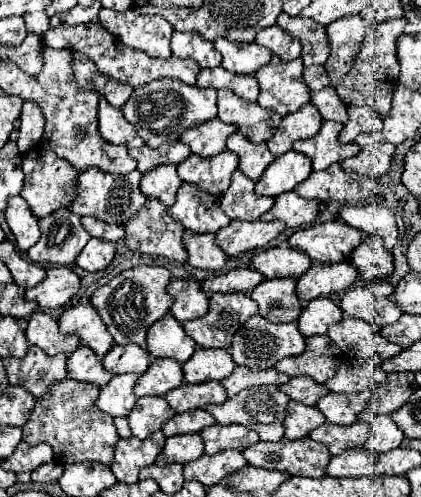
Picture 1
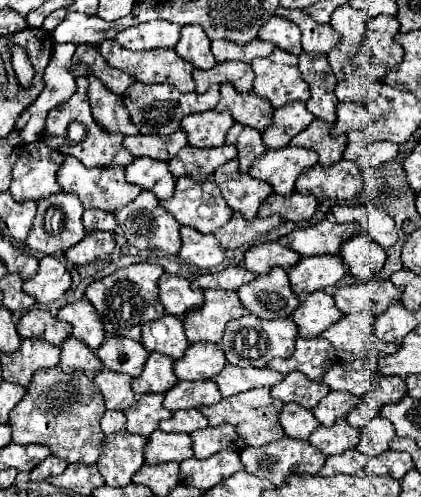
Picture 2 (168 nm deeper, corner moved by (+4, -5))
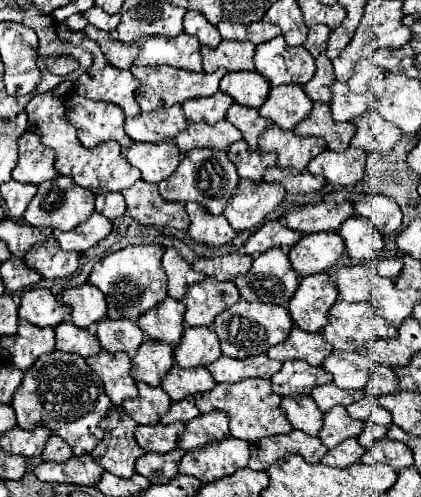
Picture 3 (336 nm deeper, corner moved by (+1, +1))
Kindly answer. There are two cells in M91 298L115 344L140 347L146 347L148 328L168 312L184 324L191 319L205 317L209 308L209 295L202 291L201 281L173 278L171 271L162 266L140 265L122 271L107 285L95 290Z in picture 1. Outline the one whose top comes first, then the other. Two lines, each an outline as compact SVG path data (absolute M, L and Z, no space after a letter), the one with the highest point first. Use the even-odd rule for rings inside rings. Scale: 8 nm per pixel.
M140 265L122 271L107 283L95 290L92 305L106 324L113 341L118 345L136 344L146 347L148 328L171 312L173 297L167 293L171 271L162 266Z
M172 278L167 288L173 297L171 315L181 324L191 319L205 317L209 308L209 295L202 291L201 281L193 279Z

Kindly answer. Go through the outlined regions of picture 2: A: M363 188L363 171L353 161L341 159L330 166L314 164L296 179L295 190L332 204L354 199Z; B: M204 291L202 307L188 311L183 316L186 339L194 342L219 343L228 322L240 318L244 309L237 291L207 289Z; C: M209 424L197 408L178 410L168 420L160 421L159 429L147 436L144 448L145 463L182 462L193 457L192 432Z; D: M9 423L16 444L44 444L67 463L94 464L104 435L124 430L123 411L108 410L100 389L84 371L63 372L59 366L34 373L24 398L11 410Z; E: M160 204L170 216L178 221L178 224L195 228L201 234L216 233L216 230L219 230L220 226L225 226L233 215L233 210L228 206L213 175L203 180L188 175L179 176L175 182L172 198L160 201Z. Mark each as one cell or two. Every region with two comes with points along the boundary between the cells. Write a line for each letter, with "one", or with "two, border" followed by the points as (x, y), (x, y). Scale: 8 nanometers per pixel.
A: one
B: one
C: two, border (159, 429), (166, 432), (182, 432), (190, 435)
D: two, border (107, 409), (100, 419), (100, 426), (105, 434)
E: one

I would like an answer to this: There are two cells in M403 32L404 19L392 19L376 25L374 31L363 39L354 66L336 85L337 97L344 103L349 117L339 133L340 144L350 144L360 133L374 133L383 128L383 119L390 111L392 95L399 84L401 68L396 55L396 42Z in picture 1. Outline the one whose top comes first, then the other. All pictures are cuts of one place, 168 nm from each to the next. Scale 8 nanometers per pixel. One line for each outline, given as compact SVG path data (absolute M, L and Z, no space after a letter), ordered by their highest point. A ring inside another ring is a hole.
M392 19L376 25L374 31L366 35L354 60L354 66L335 88L337 97L342 100L346 108L369 107L374 109L382 120L386 118L391 108L392 95L399 84L401 68L396 55L396 42L403 32L404 19Z
M347 107L348 121L339 133L340 144L354 142L360 133L374 133L383 128L383 120L369 107Z

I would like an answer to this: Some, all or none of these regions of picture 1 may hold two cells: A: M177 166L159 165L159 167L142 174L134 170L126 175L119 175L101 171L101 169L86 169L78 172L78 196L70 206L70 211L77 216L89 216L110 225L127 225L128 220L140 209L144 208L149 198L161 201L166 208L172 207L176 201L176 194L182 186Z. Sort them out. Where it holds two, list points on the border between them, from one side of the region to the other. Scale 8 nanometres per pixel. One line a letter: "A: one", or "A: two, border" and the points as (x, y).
A: two, border (143, 174), (139, 180), (139, 190), (149, 197)

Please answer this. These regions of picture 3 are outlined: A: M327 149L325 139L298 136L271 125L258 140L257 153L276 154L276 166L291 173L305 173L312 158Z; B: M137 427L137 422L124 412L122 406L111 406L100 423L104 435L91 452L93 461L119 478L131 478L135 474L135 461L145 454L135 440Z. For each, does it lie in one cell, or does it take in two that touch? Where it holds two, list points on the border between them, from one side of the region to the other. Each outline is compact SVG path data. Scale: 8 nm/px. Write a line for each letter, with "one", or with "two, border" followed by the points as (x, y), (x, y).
A: one
B: one

